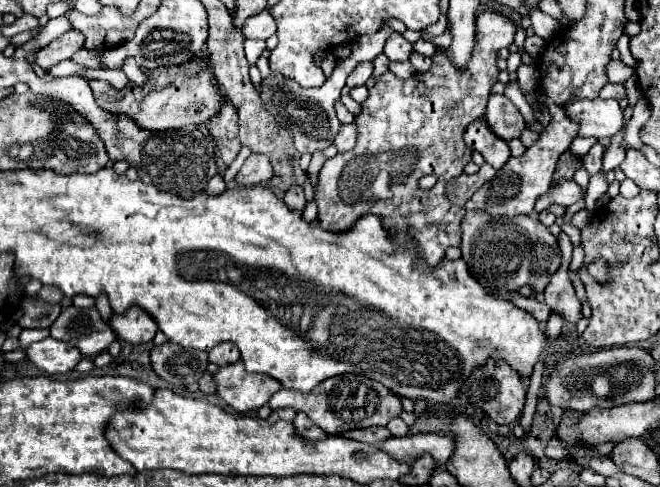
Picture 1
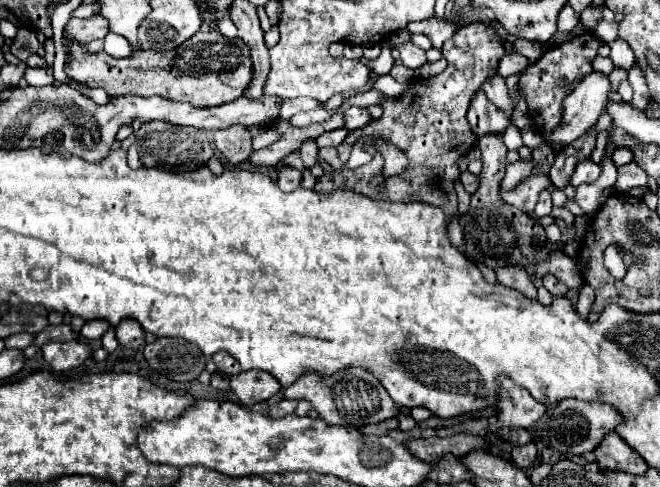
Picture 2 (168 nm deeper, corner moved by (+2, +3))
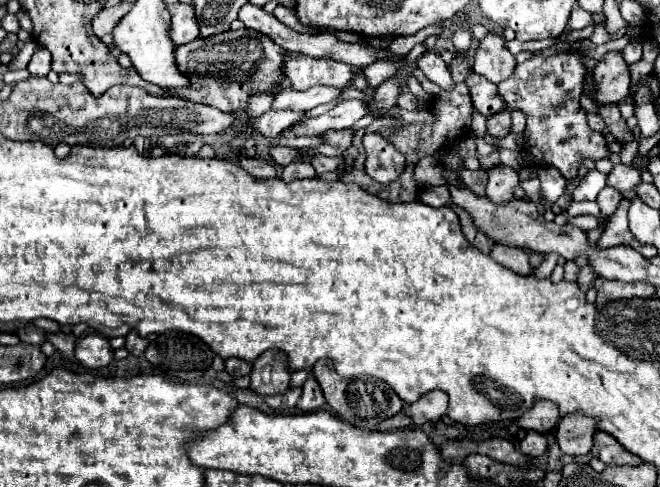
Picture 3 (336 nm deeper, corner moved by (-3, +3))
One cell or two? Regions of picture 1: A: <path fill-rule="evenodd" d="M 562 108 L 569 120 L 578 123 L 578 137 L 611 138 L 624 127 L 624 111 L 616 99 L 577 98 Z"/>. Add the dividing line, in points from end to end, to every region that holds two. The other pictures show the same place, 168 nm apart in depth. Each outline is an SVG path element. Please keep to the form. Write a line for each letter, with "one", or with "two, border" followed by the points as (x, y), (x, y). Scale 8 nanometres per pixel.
A: one

